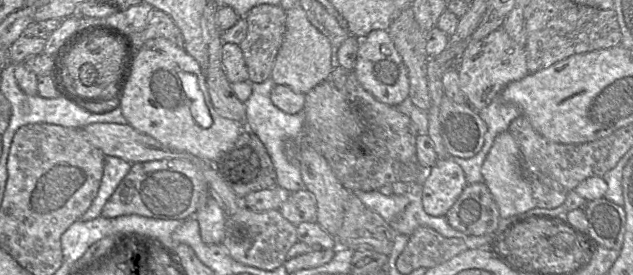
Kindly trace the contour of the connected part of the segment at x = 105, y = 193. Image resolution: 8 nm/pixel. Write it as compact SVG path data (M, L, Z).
M105 156L103 177L98 193L89 209L79 220L89 221L101 216L102 209L120 182L128 174L132 164L116 156Z

